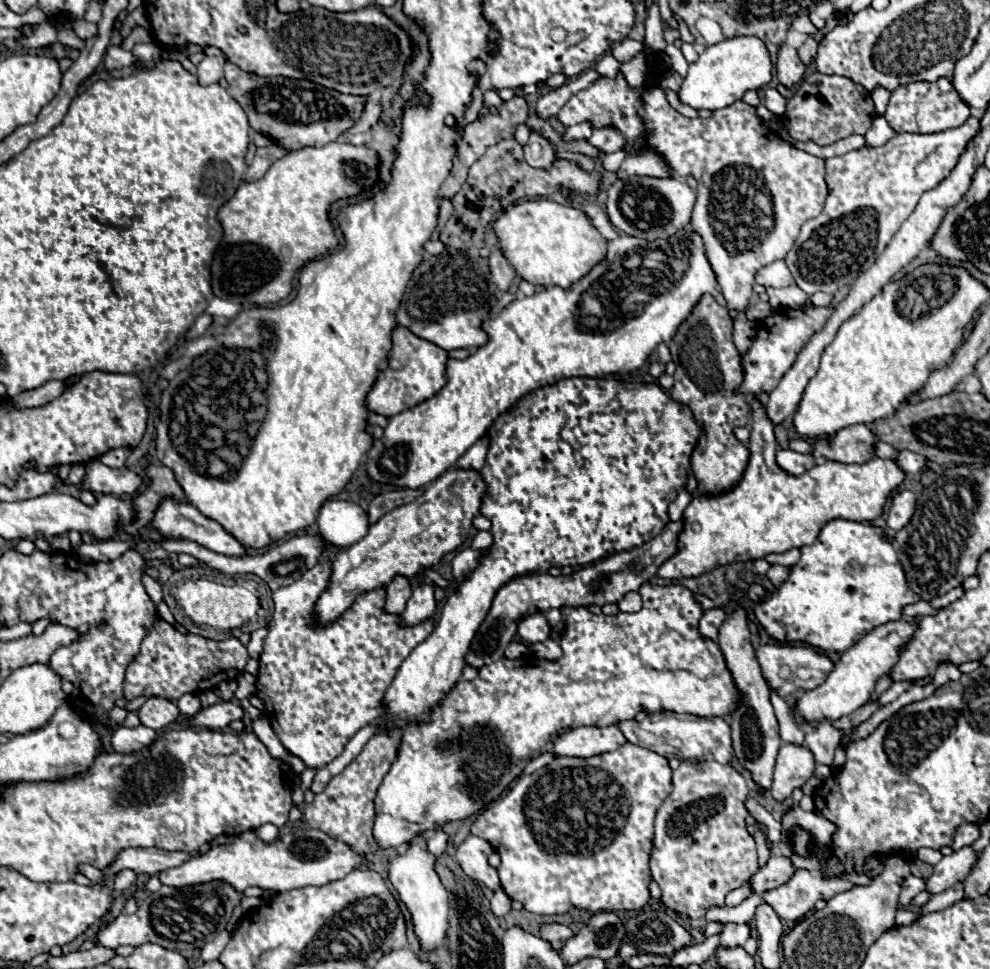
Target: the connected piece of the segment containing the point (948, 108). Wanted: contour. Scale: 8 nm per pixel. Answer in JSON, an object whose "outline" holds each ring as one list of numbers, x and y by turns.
{"outline":[[942,78,936,82,914,82,898,86,888,102,884,118,896,132,910,132,910,134,934,134,944,132,950,128,962,126,970,118,970,106,962,104,958,92,950,84,950,78]]}

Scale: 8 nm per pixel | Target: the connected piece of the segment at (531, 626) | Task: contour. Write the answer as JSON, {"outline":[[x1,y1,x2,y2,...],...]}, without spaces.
{"outline":[[534,614,534,616,524,616,518,622,518,634,522,640,526,640,528,644,534,642,544,642,550,636,550,626,544,618,544,614]]}

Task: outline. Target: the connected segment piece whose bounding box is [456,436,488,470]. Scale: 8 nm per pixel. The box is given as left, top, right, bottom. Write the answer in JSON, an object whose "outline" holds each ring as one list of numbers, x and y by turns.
{"outline":[[488,436,480,438,480,440,456,462,456,468,462,468,462,470,480,470,482,464,486,462,486,452,488,452]]}

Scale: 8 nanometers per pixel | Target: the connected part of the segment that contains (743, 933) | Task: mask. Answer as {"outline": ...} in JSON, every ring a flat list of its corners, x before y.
{"outline":[[726,924,720,932,720,946,744,946,744,942,750,938,750,926,748,924]]}

